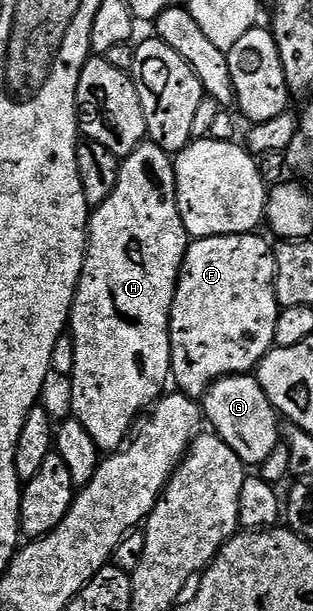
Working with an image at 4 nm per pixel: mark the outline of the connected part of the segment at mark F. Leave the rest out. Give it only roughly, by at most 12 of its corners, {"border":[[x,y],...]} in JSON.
{"border":[[199,237],[169,316],[171,381],[204,398],[274,348],[275,249]]}

